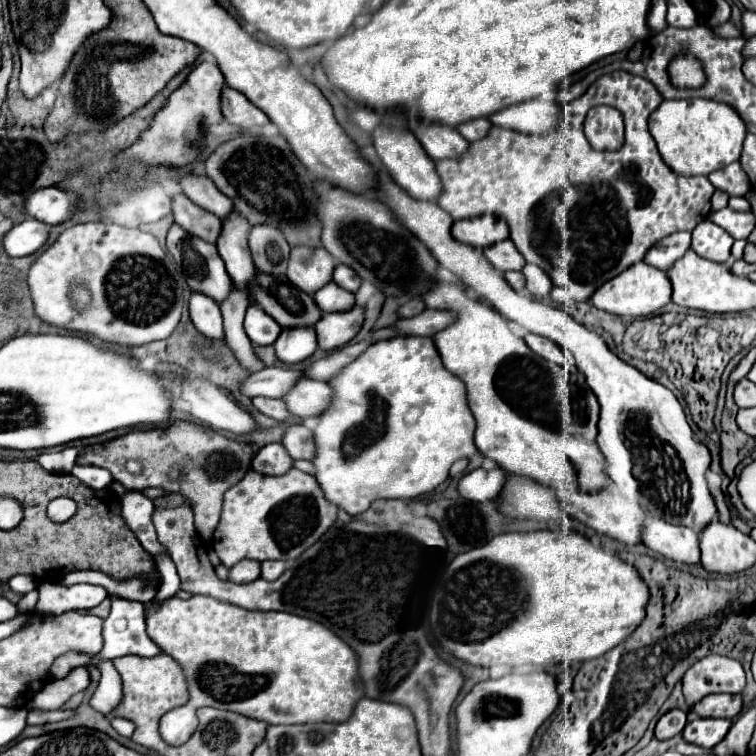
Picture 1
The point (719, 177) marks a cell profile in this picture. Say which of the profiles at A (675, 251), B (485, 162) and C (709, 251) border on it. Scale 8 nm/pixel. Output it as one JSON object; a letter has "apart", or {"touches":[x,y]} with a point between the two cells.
{"A":"apart","B":{"touches":[711,182]},"C":"apart"}

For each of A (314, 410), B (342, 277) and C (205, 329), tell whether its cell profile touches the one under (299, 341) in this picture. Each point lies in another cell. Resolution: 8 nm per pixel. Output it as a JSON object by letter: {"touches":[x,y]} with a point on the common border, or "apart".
{"A":"apart","B":"apart","C":"apart"}

